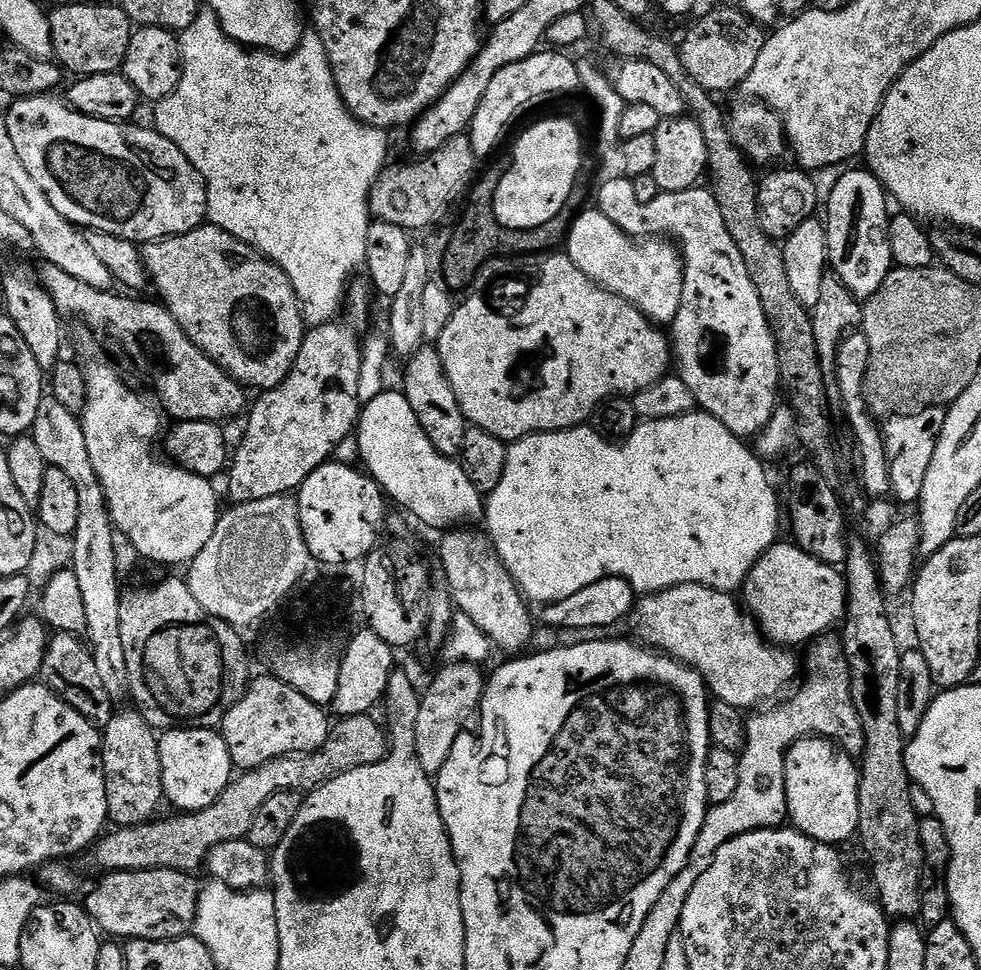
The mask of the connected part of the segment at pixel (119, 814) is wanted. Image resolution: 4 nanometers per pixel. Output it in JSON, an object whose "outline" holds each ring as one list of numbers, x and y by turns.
{"outline":[[135,710,117,711,102,728,102,755,108,819,113,825,133,828,135,824,149,823,165,803,160,761,160,741,157,733]]}

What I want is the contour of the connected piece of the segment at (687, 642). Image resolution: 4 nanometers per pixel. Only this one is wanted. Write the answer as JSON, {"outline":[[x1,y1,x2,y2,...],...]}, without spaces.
{"outline":[[683,584,667,588,637,599,635,609,630,616,631,622,633,632,631,635,639,643,655,648,657,652,662,652,665,656,672,656,678,663,685,664,687,668,693,668,704,679,709,693,716,700,729,703,730,706,741,710,756,710,775,701,781,695,779,692,792,679,793,681,797,679,798,656,796,660,795,654,792,653,795,651,765,640,756,621,731,592,719,592,713,588,707,588,705,584]]}

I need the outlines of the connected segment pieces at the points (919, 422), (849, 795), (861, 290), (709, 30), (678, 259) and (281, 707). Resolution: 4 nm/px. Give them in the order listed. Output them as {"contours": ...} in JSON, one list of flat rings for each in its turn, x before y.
{"contours":[[[943,407,927,408,913,412,911,416,893,415,887,421,889,424,883,425,891,495,897,496,902,503,915,505,919,501,922,486,926,486,926,470,930,470,930,461,934,458,934,450,938,446,938,438,947,417,947,411]],[[809,736,806,740,799,740,792,749,786,754,786,762,784,763,784,785,786,786,786,802,788,803,788,820,794,825,796,831,804,832,811,840,817,840,819,844,830,844,840,846,843,840,848,840,857,835,860,827,860,807,858,806,858,798,860,797,860,770,857,761,849,756,839,744,824,739,823,736]],[[871,171,848,172,836,180,832,193,828,196,828,262,831,271,852,293,861,300,870,297,882,286,894,265,890,254,890,234,888,233,889,197,880,180]],[[721,6,713,10,709,16,704,16,684,36,684,41,679,41,680,57,682,66,698,86,702,86,710,94,716,92,732,92,739,89,750,78,750,70,758,63,758,54,762,54,762,46,766,39,766,32,761,25,750,19,747,14,740,12,737,8]],[[598,210,584,212,575,217,572,229,568,232,566,241,566,254,595,284,600,284,606,290,618,294,626,303,635,306,647,320,657,326,671,325,678,314,678,306,682,306,682,286,686,275,686,265,682,259,682,253,675,243,664,238,640,238,627,236,606,214]],[[275,674,260,676,257,680,255,677,244,689,244,697,224,716,222,735,230,750,233,769,257,768,294,752,318,750,330,731,327,715,321,705,310,702,306,694,298,694,294,686,282,682]]]}

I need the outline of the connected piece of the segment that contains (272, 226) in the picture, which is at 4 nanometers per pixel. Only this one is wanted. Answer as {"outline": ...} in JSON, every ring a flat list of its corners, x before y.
{"outline":[[204,6,194,18,194,22,190,22,190,26,186,26,186,30,179,33,178,39,180,41,180,81,174,94,170,94,165,100,161,100,155,105,154,127,156,131,162,133,166,138,170,138,170,142,174,142,174,146,178,146,178,150,182,150,182,154,186,154,186,158,190,158,194,170,198,170,198,174,202,174,202,178,206,182,206,198,208,199,207,223,220,227,234,238,249,244,250,247,260,252,265,260,272,261,285,272,286,278,293,284,293,290,300,299,305,325,333,323,339,317,336,315,339,312,341,315,342,309,345,307,346,293,350,287,350,281,353,279,351,276,355,274,356,268,358,270,364,268,366,234,370,223,368,195,374,182,389,163,389,133,385,129,364,124,358,118,354,118,354,114,348,112,348,108,338,94,338,86,334,82,334,74,324,44,314,30,305,31,300,45,289,56,276,56,273,52,246,48,236,40,231,40,222,30,216,15,207,6]]}

